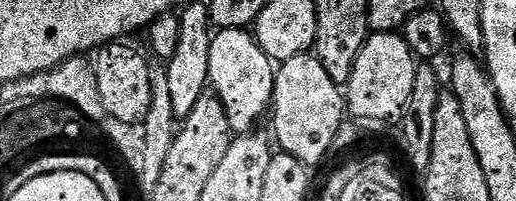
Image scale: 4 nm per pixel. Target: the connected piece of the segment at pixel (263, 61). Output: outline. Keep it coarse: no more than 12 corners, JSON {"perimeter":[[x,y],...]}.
{"perimeter":[[246,29],[211,39],[209,88],[230,132],[274,103],[275,62]]}

